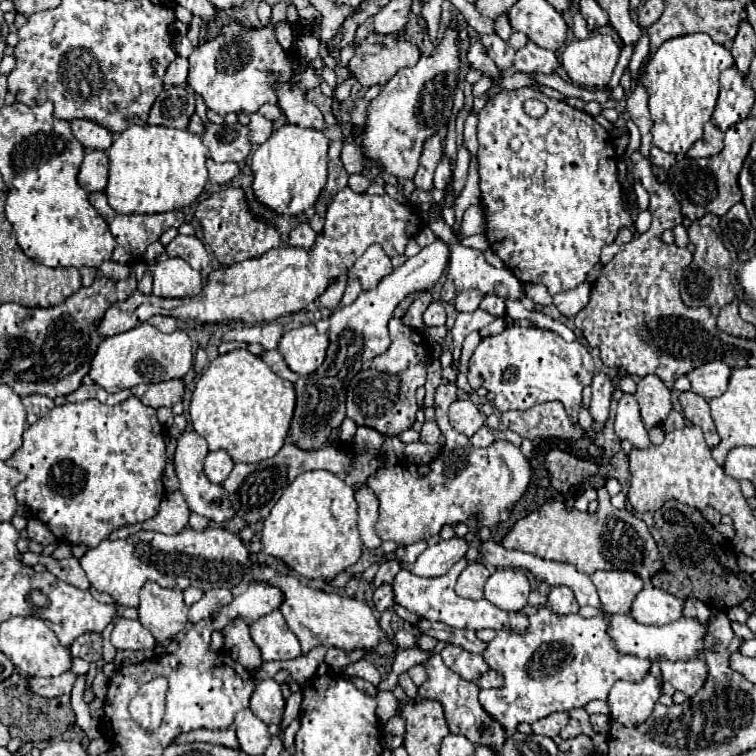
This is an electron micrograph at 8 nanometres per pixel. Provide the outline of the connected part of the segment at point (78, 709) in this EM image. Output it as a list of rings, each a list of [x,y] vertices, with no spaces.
[[[84,674],[84,676],[78,676],[76,686],[72,688],[72,710],[74,710],[74,714],[76,714],[76,724],[86,732],[86,736],[88,736],[90,740],[96,740],[96,738],[102,736],[102,734],[100,734],[100,722],[90,716],[86,702],[82,700],[84,688],[86,688],[86,674]]]

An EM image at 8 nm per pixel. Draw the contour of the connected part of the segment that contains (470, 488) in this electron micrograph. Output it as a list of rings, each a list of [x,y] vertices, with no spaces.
[[[444,380],[436,388],[434,410],[444,444],[438,458],[432,460],[426,476],[420,476],[416,466],[408,462],[400,462],[394,468],[380,468],[368,476],[368,486],[380,500],[380,518],[374,528],[380,540],[394,540],[398,546],[408,546],[422,538],[428,540],[446,524],[454,526],[464,522],[472,530],[494,526],[508,520],[510,510],[526,492],[530,482],[530,464],[522,450],[508,440],[496,440],[488,448],[474,448],[470,440],[448,422],[448,406],[456,398],[456,382]]]

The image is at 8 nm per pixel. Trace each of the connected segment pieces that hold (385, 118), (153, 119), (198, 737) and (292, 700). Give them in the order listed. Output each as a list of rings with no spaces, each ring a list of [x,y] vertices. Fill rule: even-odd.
[[[452,22],[442,42],[430,56],[422,56],[414,68],[402,68],[368,104],[364,128],[352,128],[354,142],[364,154],[362,172],[352,174],[348,182],[354,192],[364,194],[374,178],[378,178],[382,172],[396,178],[414,178],[424,142],[446,128],[452,110],[454,88],[458,86],[460,72],[456,42],[458,26]]]
[[[170,86],[156,98],[150,110],[148,124],[186,130],[192,114],[194,114],[194,92],[186,86]]]
[[[234,726],[226,730],[192,730],[186,734],[180,734],[174,742],[178,744],[188,744],[188,742],[208,742],[208,744],[218,744],[226,748],[238,748],[238,738],[234,732]]]
[[[300,692],[290,694],[290,698],[286,700],[286,710],[284,710],[284,718],[282,718],[280,730],[284,730],[294,718],[300,716],[300,702],[302,702],[302,694]]]

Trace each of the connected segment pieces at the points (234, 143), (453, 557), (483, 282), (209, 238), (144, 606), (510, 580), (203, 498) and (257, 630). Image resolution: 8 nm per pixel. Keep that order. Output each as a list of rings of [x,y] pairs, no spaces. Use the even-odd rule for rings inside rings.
[[[210,124],[202,134],[208,158],[214,162],[240,162],[250,154],[248,128],[242,124]]]
[[[450,538],[450,540],[440,540],[434,546],[428,546],[416,562],[410,566],[410,572],[416,576],[444,576],[452,564],[456,564],[460,558],[464,558],[468,550],[468,544],[464,538]]]
[[[448,234],[444,240],[450,246],[450,262],[448,262],[446,278],[454,282],[456,294],[460,294],[462,290],[468,290],[468,288],[478,288],[482,294],[496,294],[500,298],[510,298],[510,300],[522,300],[526,296],[524,284],[508,268],[494,268],[494,266],[490,266],[486,262],[482,250],[462,246],[454,234]]]
[[[226,188],[222,192],[212,194],[210,198],[202,200],[196,208],[196,218],[200,220],[204,228],[204,240],[212,248],[214,256],[220,264],[232,266],[236,262],[258,258],[264,252],[272,250],[274,246],[280,246],[280,234],[268,224],[258,222],[250,212],[246,204],[246,196],[240,188]]]
[[[146,582],[140,590],[138,622],[148,628],[160,644],[172,640],[188,622],[188,606],[184,604],[182,590],[160,588],[156,582]]]
[[[502,568],[496,570],[484,584],[484,598],[496,608],[516,612],[526,606],[530,594],[530,582],[522,570]]]
[[[184,430],[178,438],[176,438],[176,452],[174,452],[174,470],[176,470],[176,476],[178,476],[178,482],[180,482],[180,492],[190,508],[190,512],[196,512],[200,516],[206,516],[208,520],[220,524],[228,518],[234,516],[234,510],[232,510],[232,504],[228,500],[228,494],[222,486],[218,484],[212,484],[204,472],[202,472],[202,466],[204,466],[204,458],[208,454],[208,444],[204,442],[202,436],[198,436],[194,430]]]
[[[274,610],[274,612],[258,618],[252,624],[252,640],[260,648],[262,660],[292,660],[292,658],[300,656],[300,642],[296,638],[296,634],[288,628],[288,624],[286,624],[280,610]]]

